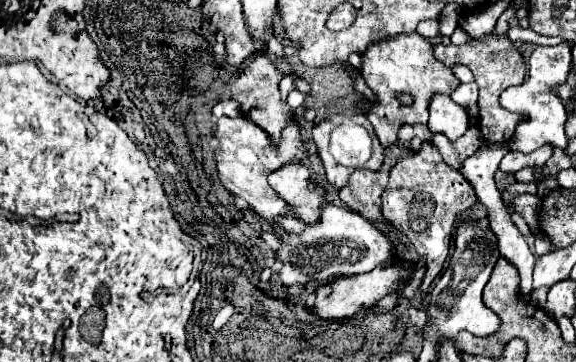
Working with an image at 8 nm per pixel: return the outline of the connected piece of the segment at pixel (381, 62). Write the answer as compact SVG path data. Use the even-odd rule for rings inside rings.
M417 32L399 34L395 38L371 44L363 52L361 76L377 96L377 102L371 106L367 118L373 124L381 146L385 148L389 146L389 130L397 130L401 124L427 124L429 98L433 98L433 94L451 96L453 90L461 84L453 76L451 68L445 68L443 62L437 62L437 58L433 58L433 44L421 38ZM401 94L413 94L413 102L409 106L403 106L403 102L399 100Z

